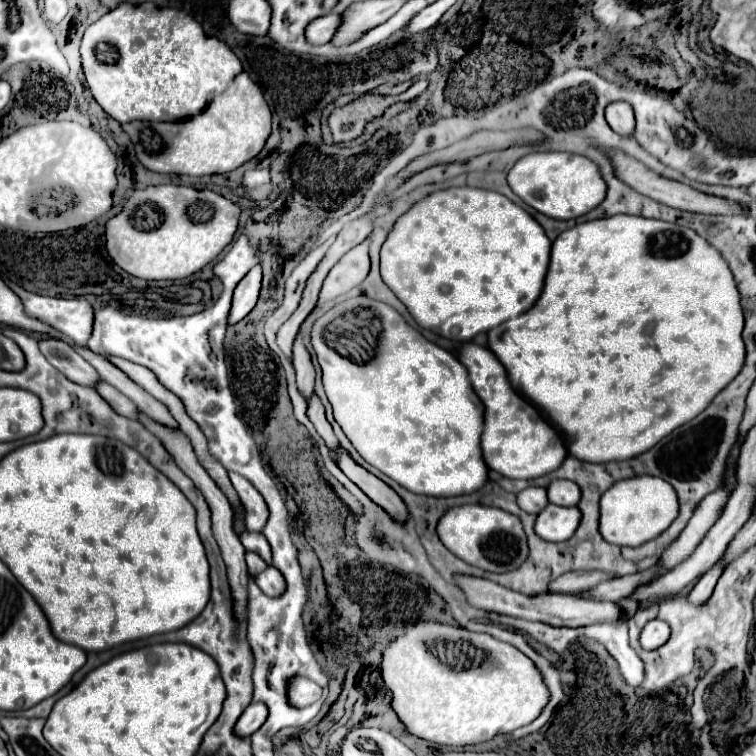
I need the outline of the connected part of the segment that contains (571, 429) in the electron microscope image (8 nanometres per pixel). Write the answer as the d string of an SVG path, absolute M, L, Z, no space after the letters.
M613 215L613 217L603 217L575 225L573 229L563 231L553 241L549 271L539 299L529 311L493 327L489 331L489 349L497 355L497 359L501 359L511 387L517 393L521 391L521 395L529 397L541 409L545 409L547 415L553 419L553 423L565 431L569 441L567 453L571 457L587 463L609 463L609 461L633 459L649 451L673 429L697 417L713 401L713 397L721 389L725 389L727 383L741 371L745 359L741 331L743 331L743 311L741 311L737 287L731 271L727 269L725 259L721 259L721 253L717 253L705 239L697 237L695 231L685 229L681 225L635 217L635 215Z

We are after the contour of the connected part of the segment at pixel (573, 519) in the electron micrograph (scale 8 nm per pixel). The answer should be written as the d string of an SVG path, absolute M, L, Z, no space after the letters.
M547 505L535 519L535 533L545 541L565 541L573 535L579 519L577 507Z

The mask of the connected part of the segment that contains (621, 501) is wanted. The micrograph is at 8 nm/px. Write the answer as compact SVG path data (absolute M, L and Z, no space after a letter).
M639 475L617 481L611 489L607 489L601 495L599 511L599 533L605 541L619 547L639 547L673 523L679 511L679 503L677 493L673 491L673 487L669 487L669 483L659 477Z

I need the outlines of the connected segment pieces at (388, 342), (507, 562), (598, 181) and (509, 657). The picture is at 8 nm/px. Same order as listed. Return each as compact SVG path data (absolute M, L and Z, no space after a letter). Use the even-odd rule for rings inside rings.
M365 295L361 297L355 297L355 299L347 299L343 303L337 303L333 309L325 311L315 323L313 323L313 329L311 329L311 345L317 353L317 361L323 369L323 387L325 387L325 395L333 407L333 417L335 421L341 425L343 433L347 435L347 439L351 441L351 445L357 449L357 453L373 467L377 467L381 473L385 473L387 477L391 477L393 481L397 481L401 487L413 491L413 493L421 493L421 495L433 495L433 497L453 497L453 495L467 495L467 493L475 493L479 491L485 481L487 481L487 467L485 463L481 463L481 445L479 445L479 439L481 439L481 419L483 419L483 407L481 407L481 401L477 399L477 395L473 395L473 387L469 387L469 379L467 379L467 371L465 367L459 363L459 359L455 355L451 355L449 351L441 349L439 345L427 341L417 329L413 329L411 325L407 325L403 321L403 317L393 309L389 307L387 303L381 303L381 301L375 301L375 299L369 299ZM375 317L377 321L381 323L381 333L379 333L379 339L377 339L377 347L375 347L375 355L373 359L369 361L363 361L363 363L355 363L343 355L339 355L335 349L331 349L327 345L327 341L323 339L323 331L329 331L329 325L333 325L335 321L345 321L345 319L369 319L369 323L375 323Z
M459 505L445 511L437 523L441 543L459 559L491 573L505 573L517 569L529 553L521 521L497 507L485 505Z
M529 153L513 165L507 181L513 193L519 195L529 207L553 219L581 217L595 209L607 195L607 185L599 173L599 167L591 159L573 153Z
M419 621L391 641L381 657L381 675L393 695L391 707L407 731L441 745L477 745L499 733L511 733L537 719L549 701L541 673L519 649L487 633L473 633L437 621Z

